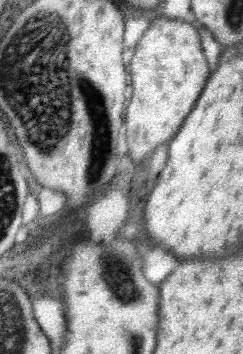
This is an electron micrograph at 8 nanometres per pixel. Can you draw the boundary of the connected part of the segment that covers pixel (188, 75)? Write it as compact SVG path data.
M166 16L151 22L135 47L128 71L133 95L125 108L126 141L130 159L138 169L141 169L143 159L150 157L158 146L172 141L211 74L200 46L201 37L194 25L182 18Z

